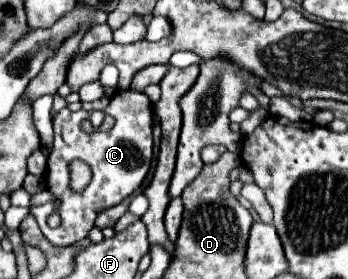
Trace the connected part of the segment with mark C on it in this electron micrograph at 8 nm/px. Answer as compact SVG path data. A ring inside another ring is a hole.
M119 90L111 98L109 106L105 110L79 110L71 112L69 108L63 108L55 120L55 140L53 148L47 158L47 172L45 172L45 186L53 194L55 200L59 200L59 214L63 218L59 228L49 228L47 226L47 216L55 210L55 202L47 202L43 206L31 208L31 214L37 218L37 224L43 232L43 236L55 244L55 246L71 246L77 240L89 236L89 232L95 228L97 214L119 204L123 198L127 198L133 190L137 190L143 182L143 178L149 172L151 166L151 156L153 156L153 106L147 94L137 92L137 90ZM105 116L115 118L115 126L107 132L99 130L103 124ZM83 120L89 120L93 126L93 132L85 132L81 128ZM71 160L83 160L91 166L93 178L89 186L81 192L75 194L69 188L69 170L67 164Z

